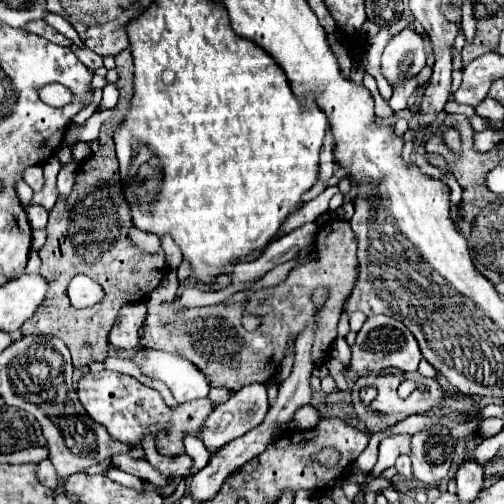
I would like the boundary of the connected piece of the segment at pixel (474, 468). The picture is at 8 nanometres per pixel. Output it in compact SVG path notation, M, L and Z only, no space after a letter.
M474 460L464 462L456 472L456 486L458 498L462 502L474 502L474 498L478 498L480 490L484 488L484 468Z

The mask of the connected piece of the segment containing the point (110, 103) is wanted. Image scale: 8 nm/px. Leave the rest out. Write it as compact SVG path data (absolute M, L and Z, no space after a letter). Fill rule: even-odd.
M106 84L104 86L104 96L102 96L102 106L100 108L114 108L118 102L118 88L116 84Z

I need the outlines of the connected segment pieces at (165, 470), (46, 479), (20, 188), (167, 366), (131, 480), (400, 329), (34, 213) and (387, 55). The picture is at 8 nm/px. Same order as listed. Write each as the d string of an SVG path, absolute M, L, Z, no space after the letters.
M150 440L146 442L144 452L146 452L146 460L148 460L160 474L166 474L166 478L176 478L176 476L188 476L188 474L190 474L192 460L190 460L188 454L182 454L182 456L176 456L176 458L160 456L160 454L154 452Z
M48 458L38 464L38 478L40 478L40 482L42 482L44 486L48 486L50 490L58 490L58 488L64 486L64 480L58 478L58 474L56 474L56 470L54 470L54 464L50 464Z
M23 180L18 181L16 187L20 202L24 205L28 205L33 198L34 191Z
M138 348L122 352L122 358L132 360L144 376L164 382L176 402L188 402L192 398L204 398L210 390L210 378L198 370L192 362L186 362L178 352L164 352L154 348Z
M110 464L110 468L108 468L108 474L106 474L106 476L108 476L110 480L122 484L122 486L132 488L132 490L144 490L144 484L142 484L140 478L136 478L136 476L132 476L132 474L126 474L126 472L118 470L118 468L114 468L112 464Z
M376 314L364 322L362 330L356 336L356 342L352 346L350 368L356 370L358 374L382 370L386 366L398 366L406 372L414 372L418 368L420 360L422 360L422 352L420 352L420 346L416 342L414 334L400 320L394 320L386 314Z
M28 206L26 208L28 214L28 222L32 226L32 230L44 230L46 222L48 222L48 210L42 206Z
M410 28L396 34L382 52L380 68L390 84L398 84L404 82L404 78L416 76L424 66L426 56L422 38Z

